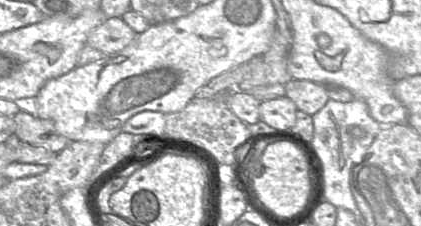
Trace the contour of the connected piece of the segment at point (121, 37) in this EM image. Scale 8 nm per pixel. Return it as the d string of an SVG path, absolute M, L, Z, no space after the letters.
M121 17L106 19L87 38L87 45L109 55L129 45L137 33Z

